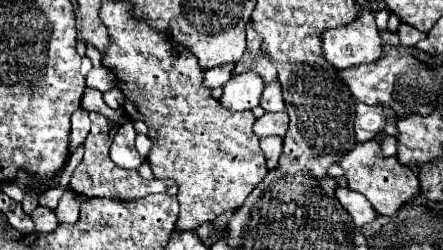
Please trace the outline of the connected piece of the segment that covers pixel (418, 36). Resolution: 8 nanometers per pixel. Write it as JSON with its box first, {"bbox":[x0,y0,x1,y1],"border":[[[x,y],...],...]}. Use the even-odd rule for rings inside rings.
{"bbox":[397,24,427,46],"border":[[[401,24],[397,34],[399,34],[399,40],[401,40],[403,46],[415,46],[419,40],[423,40],[427,36],[425,32],[419,32],[413,26],[409,26],[409,24]]]}

